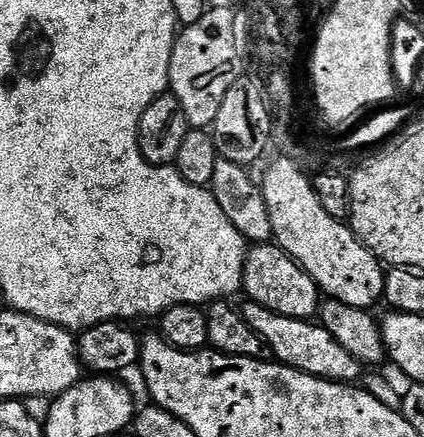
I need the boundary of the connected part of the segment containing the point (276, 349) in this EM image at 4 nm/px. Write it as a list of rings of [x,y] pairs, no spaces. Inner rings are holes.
[[[250,300],[244,301],[244,303],[242,303],[241,309],[245,316],[245,324],[249,324],[249,328],[253,328],[253,332],[257,332],[257,336],[261,336],[267,341],[274,361],[330,382],[355,384],[360,381],[358,379],[359,373],[361,373],[359,361],[353,356],[349,356],[349,352],[345,352],[345,348],[341,348],[341,344],[337,344],[337,340],[333,340],[333,336],[329,336],[329,332],[322,324],[316,324],[306,318],[281,316]]]

